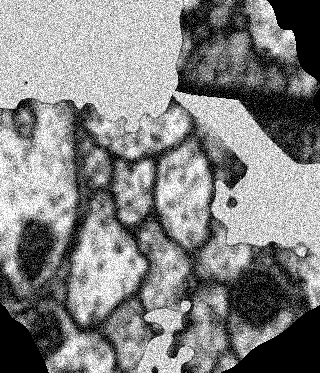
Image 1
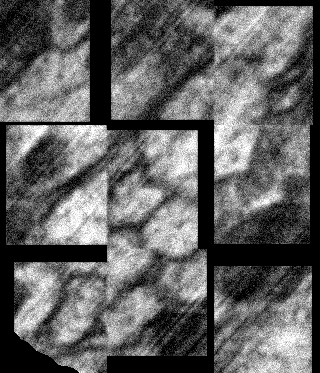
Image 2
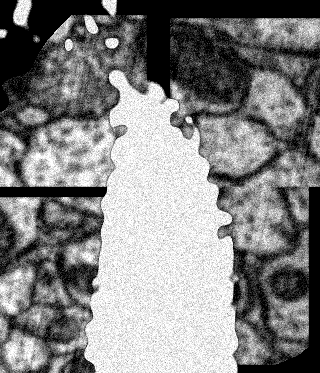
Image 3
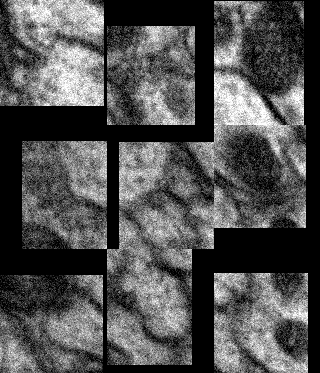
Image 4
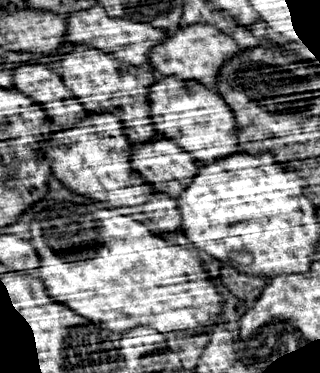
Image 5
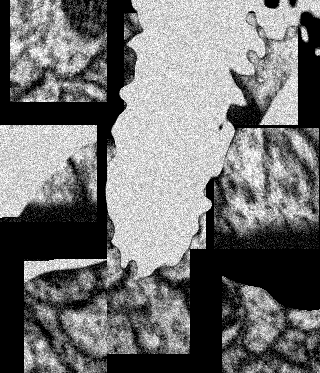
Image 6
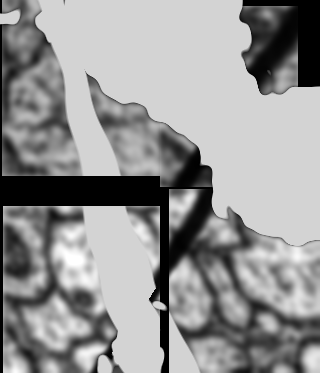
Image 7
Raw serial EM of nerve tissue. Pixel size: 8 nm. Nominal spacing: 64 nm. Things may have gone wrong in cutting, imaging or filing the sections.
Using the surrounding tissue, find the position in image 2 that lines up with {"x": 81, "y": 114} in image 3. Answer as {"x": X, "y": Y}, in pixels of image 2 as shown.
{"x": 268, "y": 128}

